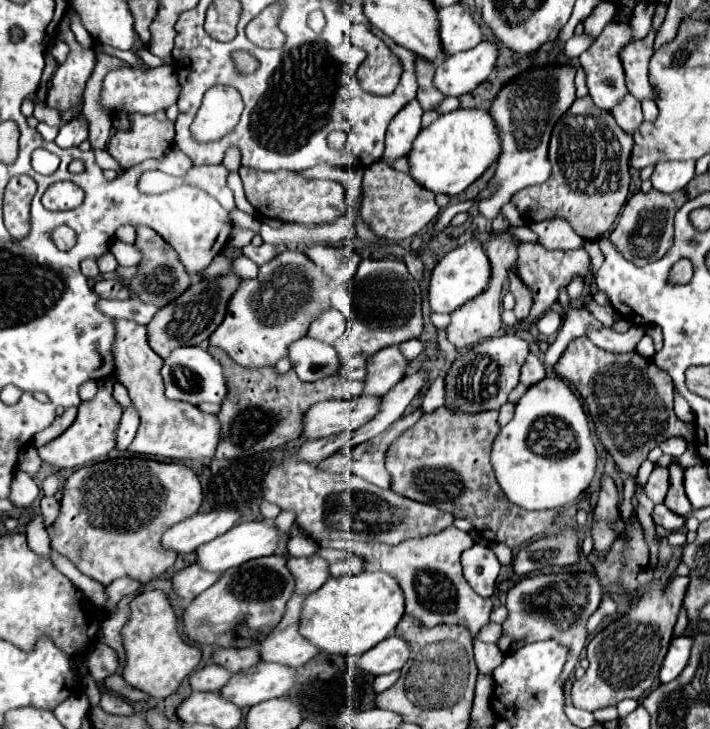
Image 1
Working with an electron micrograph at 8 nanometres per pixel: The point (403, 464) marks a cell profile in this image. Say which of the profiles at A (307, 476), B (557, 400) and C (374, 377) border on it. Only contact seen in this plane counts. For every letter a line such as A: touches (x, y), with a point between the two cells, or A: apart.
A: touches (423, 503)
B: touches (502, 488)
C: apart

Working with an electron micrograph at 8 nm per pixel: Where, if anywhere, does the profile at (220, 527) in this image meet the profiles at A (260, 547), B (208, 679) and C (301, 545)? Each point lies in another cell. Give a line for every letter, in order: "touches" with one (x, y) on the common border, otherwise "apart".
A: touches (214, 538)
B: apart
C: apart

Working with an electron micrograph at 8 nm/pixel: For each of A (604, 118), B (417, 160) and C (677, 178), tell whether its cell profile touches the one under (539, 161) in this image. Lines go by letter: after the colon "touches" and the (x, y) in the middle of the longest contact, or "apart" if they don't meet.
A: touches (547, 153)
B: touches (499, 134)
C: apart

